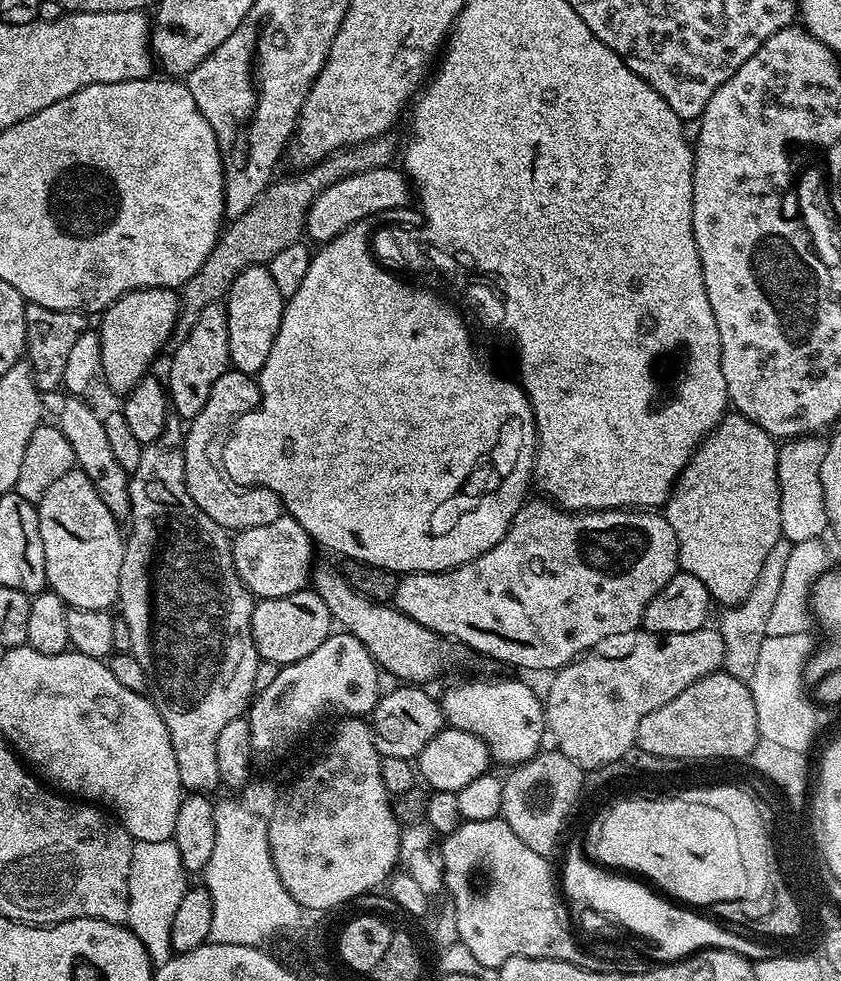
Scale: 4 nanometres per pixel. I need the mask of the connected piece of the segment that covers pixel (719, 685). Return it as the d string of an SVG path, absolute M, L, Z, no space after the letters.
M725 670L711 672L698 678L670 702L658 706L638 726L635 745L646 752L664 755L720 755L734 756L748 752L755 735L754 698L749 685L732 677Z

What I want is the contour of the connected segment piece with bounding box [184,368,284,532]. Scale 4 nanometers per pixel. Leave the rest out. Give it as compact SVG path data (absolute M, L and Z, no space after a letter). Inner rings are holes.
M229 368L214 382L211 387L210 398L206 406L199 411L192 421L189 421L185 431L184 440L184 473L187 480L187 492L204 513L208 514L214 522L218 522L230 532L237 532L250 526L264 526L274 522L284 514L284 507L277 494L264 486L242 486L242 482L236 482L235 476L228 472L228 460L224 460L224 452L228 452L228 444L238 418L255 411L260 404L260 386L255 377L245 372Z

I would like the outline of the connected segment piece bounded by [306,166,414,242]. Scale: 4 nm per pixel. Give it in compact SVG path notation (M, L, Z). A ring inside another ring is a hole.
M391 166L352 174L332 186L327 186L326 190L315 198L308 212L307 235L309 237L312 235L316 242L333 240L338 234L345 232L351 224L371 221L371 216L376 216L379 212L391 214L395 208L409 207L413 196L410 181L399 167Z

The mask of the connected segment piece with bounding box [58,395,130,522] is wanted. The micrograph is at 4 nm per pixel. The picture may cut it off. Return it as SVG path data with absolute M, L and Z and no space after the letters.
M69 395L67 399L68 401L60 408L58 427L62 430L62 434L66 434L70 446L74 446L76 468L86 473L90 482L94 482L94 490L98 490L98 498L102 498L106 510L110 510L110 514L114 514L117 521L127 521L130 516L130 490L128 489L130 474L122 470L122 466L118 466L118 458L114 458L114 450L106 438L106 426L101 413L96 413L84 401L86 399L79 395Z

